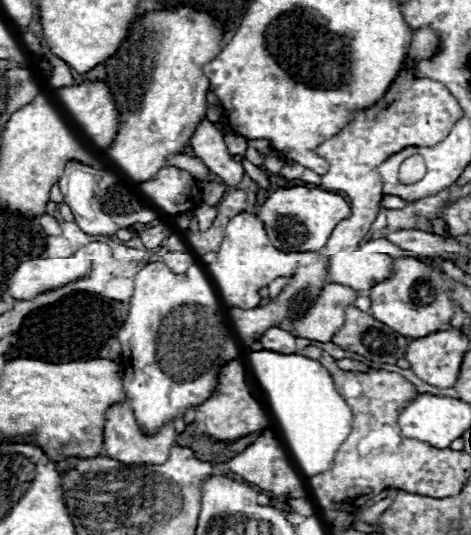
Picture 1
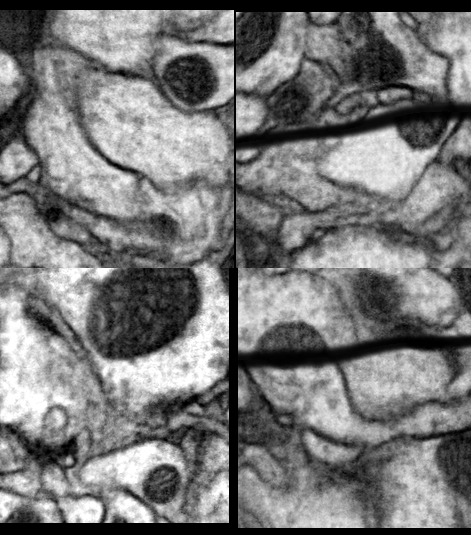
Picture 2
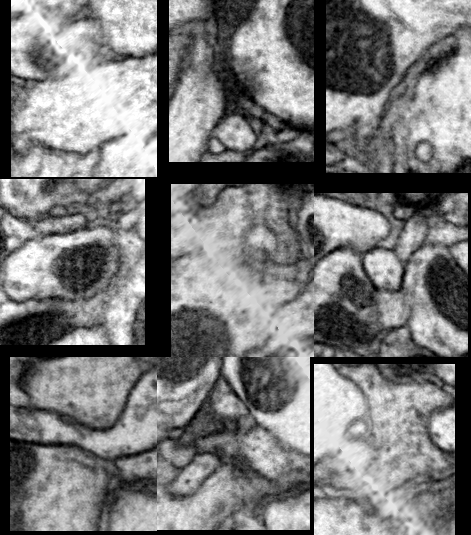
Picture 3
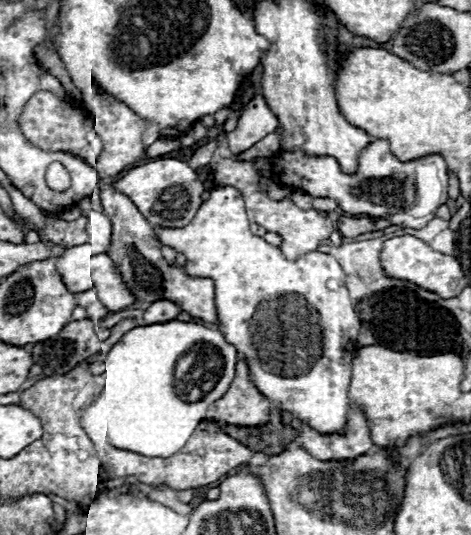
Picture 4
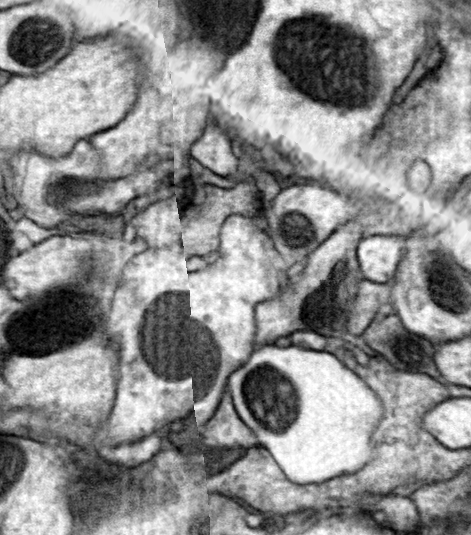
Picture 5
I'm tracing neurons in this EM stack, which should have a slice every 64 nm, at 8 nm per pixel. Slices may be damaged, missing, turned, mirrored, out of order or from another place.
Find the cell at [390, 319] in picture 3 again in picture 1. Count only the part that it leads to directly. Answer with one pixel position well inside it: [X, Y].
[325, 316]

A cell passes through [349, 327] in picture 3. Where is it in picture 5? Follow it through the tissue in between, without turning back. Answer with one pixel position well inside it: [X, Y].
[322, 302]

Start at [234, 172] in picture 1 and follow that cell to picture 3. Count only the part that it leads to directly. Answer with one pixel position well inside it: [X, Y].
[233, 132]

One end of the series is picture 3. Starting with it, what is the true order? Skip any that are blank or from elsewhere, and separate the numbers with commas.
3, 2, 5, 4, 1

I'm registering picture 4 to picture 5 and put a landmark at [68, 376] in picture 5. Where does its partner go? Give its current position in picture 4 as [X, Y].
[395, 375]

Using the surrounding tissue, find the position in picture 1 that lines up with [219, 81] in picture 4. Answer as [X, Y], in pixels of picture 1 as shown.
[251, 106]

